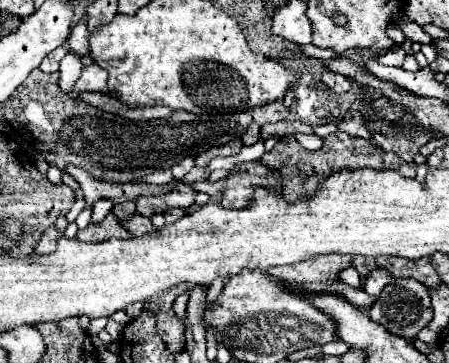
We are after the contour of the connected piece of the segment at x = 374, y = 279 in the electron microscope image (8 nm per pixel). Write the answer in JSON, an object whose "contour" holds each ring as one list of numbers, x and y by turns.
{"contour":[[375,269,375,271,371,271,369,273,369,277,367,277,367,283,365,283,365,291,369,293,369,295,379,295,381,291,383,291,383,287,387,287,389,283,393,283,395,281,395,277,387,271,387,269]]}

